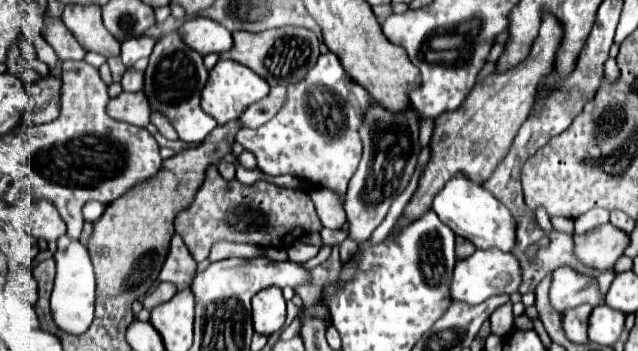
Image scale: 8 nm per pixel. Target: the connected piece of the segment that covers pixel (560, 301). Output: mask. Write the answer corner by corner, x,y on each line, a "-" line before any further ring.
559,268
553,272
549,300
557,312
563,312
567,308
573,308
585,302
589,302
591,306
597,306
603,302
601,294
597,292
595,278
581,276
571,268

